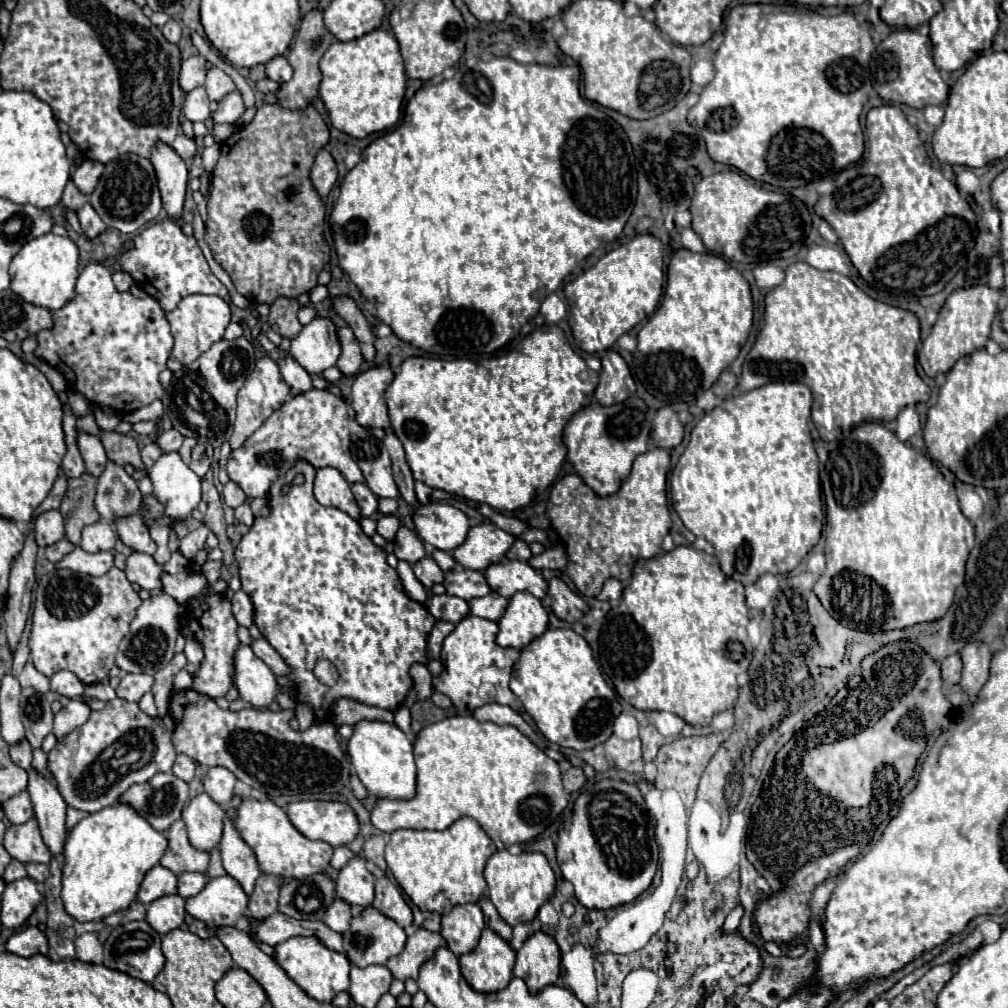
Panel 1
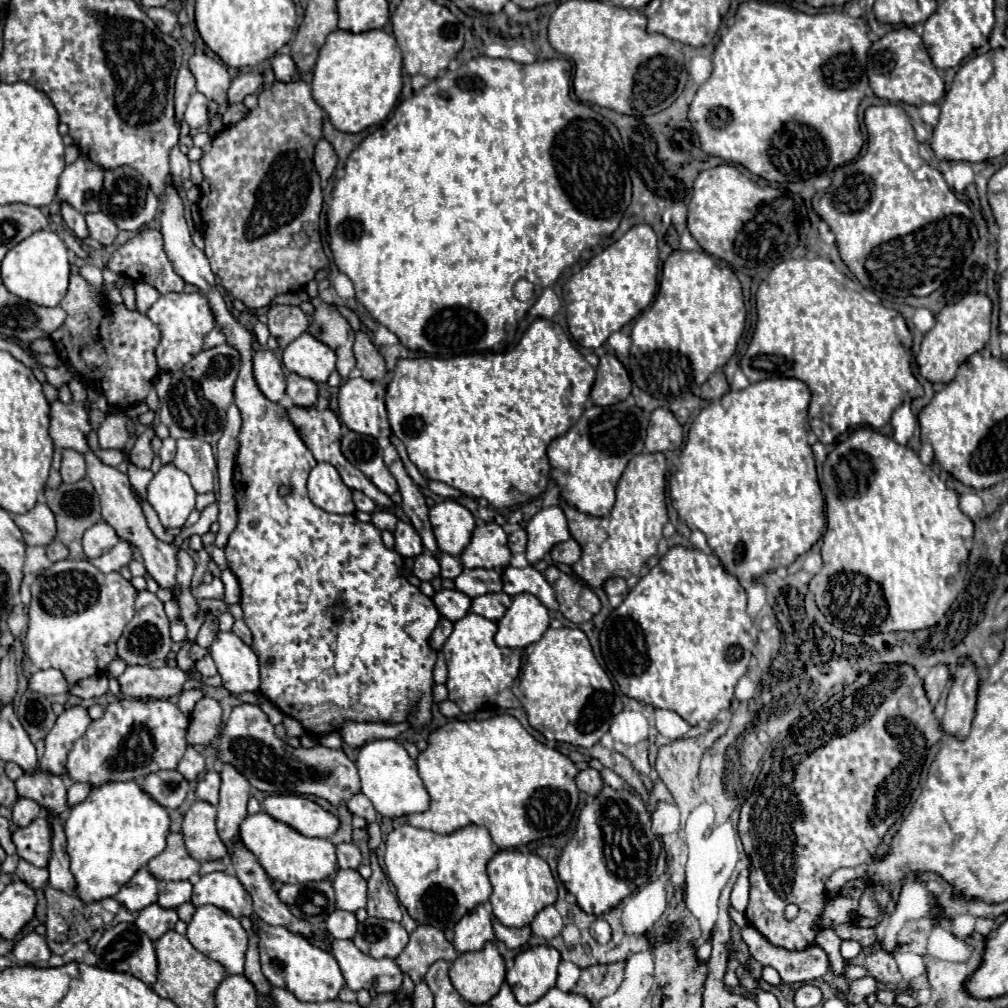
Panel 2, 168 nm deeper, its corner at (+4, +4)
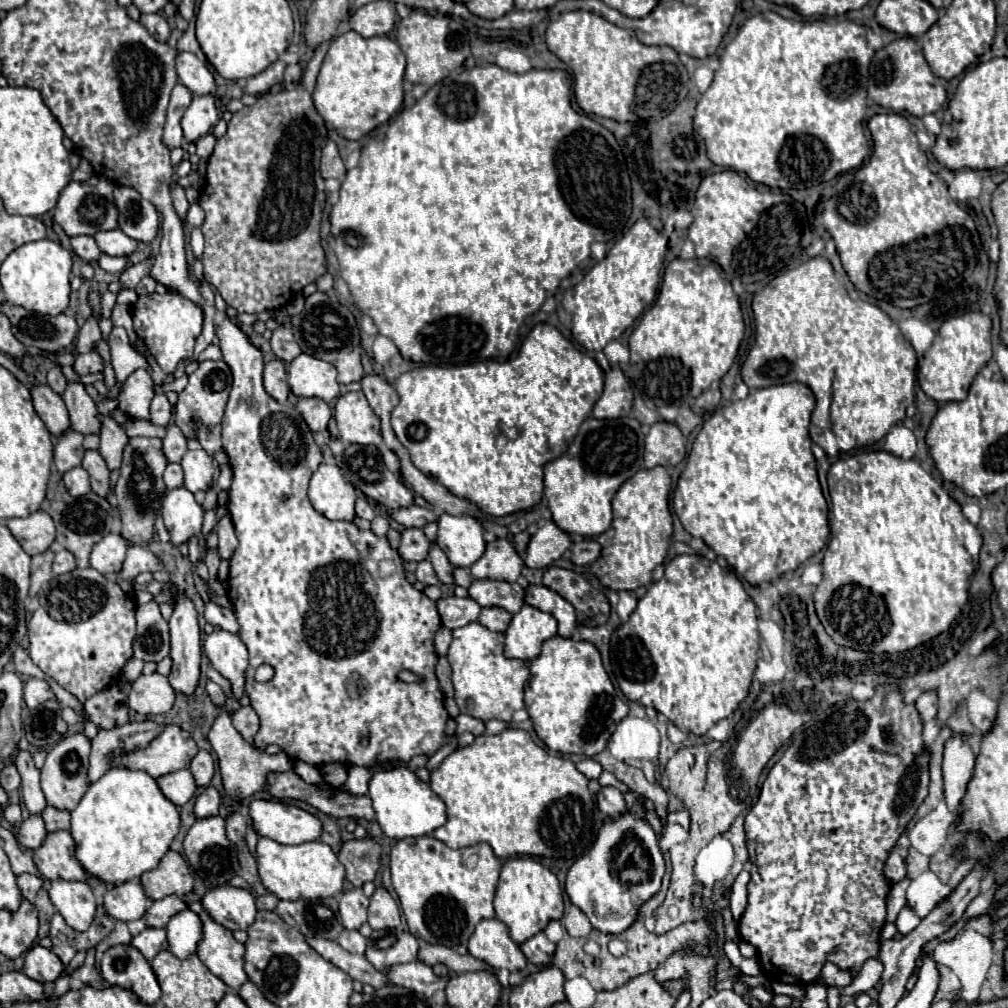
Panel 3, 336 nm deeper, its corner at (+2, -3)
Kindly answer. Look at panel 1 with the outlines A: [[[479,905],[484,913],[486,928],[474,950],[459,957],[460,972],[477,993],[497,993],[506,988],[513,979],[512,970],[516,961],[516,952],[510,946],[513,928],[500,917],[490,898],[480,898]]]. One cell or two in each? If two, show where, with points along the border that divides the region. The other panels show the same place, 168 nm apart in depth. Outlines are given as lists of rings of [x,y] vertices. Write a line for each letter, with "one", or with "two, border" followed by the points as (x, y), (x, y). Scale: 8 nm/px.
A: two, border (486, 928), (488, 927), (497, 932), (509, 942)

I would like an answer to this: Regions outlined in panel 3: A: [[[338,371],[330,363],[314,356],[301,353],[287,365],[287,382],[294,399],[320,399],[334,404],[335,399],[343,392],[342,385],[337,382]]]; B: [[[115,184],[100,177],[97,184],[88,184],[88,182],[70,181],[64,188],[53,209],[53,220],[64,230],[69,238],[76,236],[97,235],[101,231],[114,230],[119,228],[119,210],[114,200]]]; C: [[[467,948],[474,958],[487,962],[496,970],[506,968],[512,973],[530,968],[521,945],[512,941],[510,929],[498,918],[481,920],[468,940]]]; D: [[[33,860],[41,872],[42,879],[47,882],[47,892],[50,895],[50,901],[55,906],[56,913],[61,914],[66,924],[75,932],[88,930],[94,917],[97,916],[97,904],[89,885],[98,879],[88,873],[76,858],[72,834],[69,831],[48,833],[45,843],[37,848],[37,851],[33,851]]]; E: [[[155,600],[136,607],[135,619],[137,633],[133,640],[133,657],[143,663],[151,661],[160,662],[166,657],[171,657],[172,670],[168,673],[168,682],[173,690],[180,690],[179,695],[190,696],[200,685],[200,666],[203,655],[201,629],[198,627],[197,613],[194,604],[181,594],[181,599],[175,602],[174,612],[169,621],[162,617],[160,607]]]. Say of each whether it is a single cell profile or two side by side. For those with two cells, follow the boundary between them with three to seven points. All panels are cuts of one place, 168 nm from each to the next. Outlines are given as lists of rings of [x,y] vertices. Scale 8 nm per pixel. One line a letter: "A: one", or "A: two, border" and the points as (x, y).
A: one
B: one
C: one
D: two, border (47, 883), (50, 880), (61, 878), (69, 881), (84, 881), (88, 885)
E: two, border (169, 621), (169, 639), (169, 656)

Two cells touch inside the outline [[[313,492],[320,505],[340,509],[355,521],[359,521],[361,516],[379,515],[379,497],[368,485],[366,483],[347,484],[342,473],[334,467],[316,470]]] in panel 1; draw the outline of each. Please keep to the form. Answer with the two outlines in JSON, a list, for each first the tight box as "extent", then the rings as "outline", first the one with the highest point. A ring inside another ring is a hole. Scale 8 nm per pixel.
[{"extent":[313,467,361,521],"outline":[[[334,467],[317,469],[313,492],[320,505],[340,509],[355,521],[361,519],[361,510],[351,491],[351,484],[347,484],[338,469]]]},{"extent":[351,483,379,517],"outline":[[[366,483],[351,484],[351,491],[360,507],[361,516],[376,517],[376,515],[379,515],[379,497],[371,491]]]}]

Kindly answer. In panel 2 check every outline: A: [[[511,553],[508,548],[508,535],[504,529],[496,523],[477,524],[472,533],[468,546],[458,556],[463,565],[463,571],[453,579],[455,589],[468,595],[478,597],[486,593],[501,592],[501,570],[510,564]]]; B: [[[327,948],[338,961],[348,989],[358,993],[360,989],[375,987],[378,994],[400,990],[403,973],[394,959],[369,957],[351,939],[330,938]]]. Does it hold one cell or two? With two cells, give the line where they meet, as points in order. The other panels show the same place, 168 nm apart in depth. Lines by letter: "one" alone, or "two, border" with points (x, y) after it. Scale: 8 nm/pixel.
A: two, border (463, 567), (482, 567), (500, 570)
B: one

